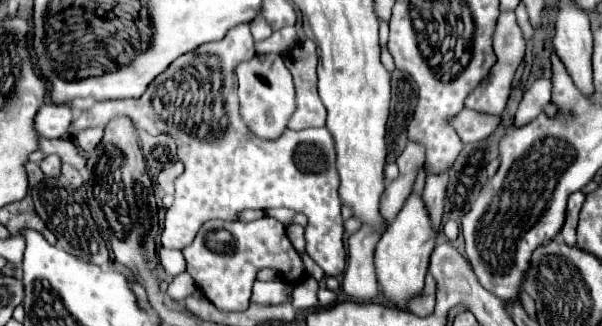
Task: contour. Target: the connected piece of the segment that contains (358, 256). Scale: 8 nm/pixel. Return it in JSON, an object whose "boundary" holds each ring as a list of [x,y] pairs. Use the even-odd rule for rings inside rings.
{"boundary":[[[361,227],[349,237],[349,259],[343,273],[341,289],[347,297],[357,303],[367,303],[377,297],[379,287],[373,267],[373,249],[379,241],[379,235],[369,227]]]}

